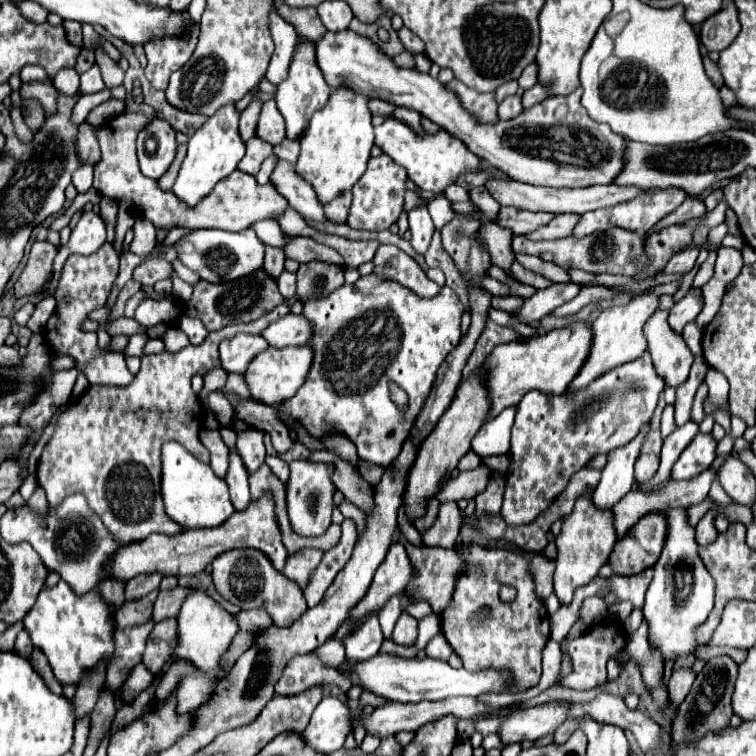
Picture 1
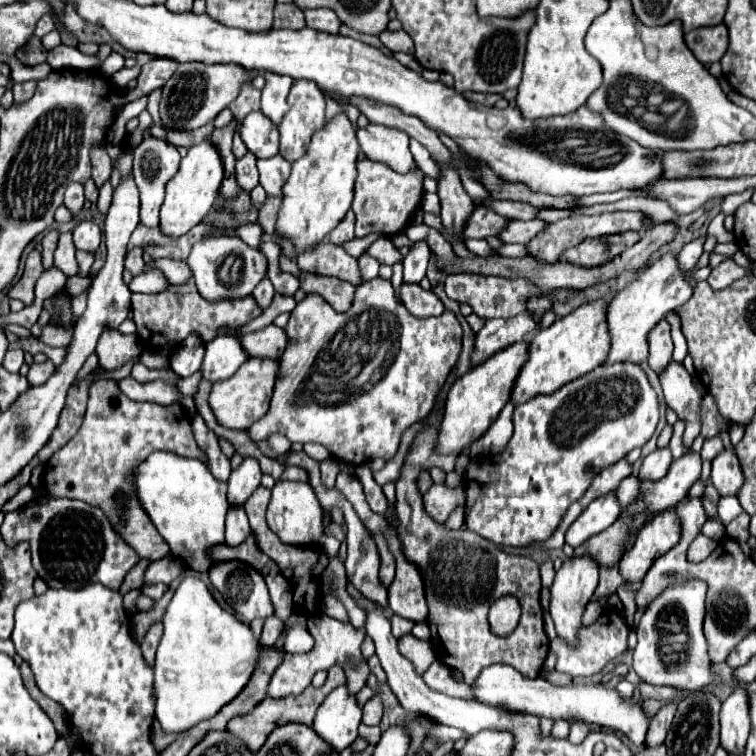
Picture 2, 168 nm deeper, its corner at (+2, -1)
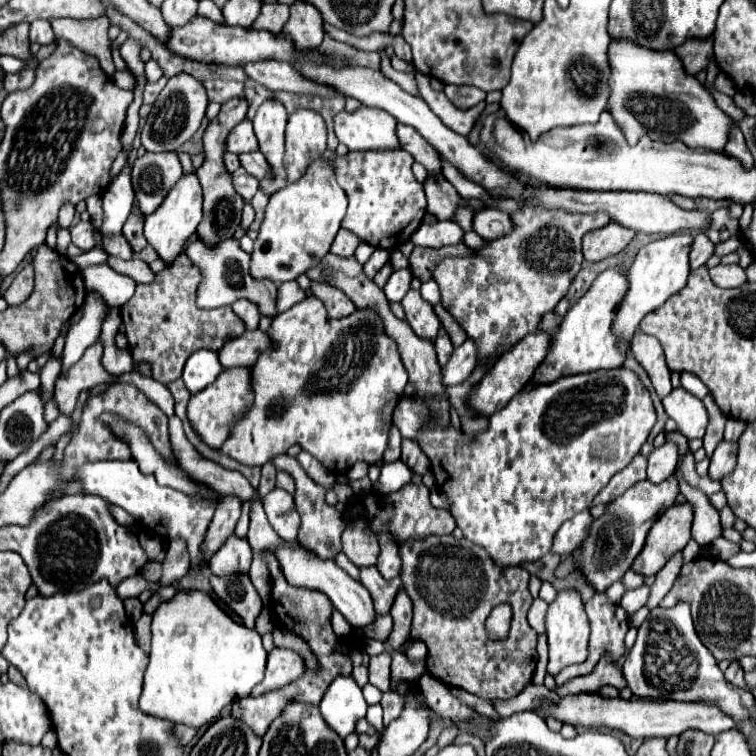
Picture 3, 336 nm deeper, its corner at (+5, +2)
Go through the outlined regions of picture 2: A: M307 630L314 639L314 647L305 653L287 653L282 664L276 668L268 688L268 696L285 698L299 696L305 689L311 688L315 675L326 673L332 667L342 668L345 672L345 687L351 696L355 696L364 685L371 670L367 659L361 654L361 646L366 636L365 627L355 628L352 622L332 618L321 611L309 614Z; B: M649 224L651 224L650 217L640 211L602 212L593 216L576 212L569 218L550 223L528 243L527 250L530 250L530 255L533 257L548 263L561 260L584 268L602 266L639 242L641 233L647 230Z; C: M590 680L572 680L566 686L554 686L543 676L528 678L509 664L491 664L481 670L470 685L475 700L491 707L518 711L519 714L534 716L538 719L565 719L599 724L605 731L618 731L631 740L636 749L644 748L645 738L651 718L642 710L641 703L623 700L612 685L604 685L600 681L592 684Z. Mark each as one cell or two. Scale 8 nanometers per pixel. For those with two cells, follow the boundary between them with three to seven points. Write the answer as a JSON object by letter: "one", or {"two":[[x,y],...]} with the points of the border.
{"A":"one","B":{"two":[[640,233],[630,229],[586,237],[576,245],[568,247],[560,255],[560,259]]},"C":"one"}

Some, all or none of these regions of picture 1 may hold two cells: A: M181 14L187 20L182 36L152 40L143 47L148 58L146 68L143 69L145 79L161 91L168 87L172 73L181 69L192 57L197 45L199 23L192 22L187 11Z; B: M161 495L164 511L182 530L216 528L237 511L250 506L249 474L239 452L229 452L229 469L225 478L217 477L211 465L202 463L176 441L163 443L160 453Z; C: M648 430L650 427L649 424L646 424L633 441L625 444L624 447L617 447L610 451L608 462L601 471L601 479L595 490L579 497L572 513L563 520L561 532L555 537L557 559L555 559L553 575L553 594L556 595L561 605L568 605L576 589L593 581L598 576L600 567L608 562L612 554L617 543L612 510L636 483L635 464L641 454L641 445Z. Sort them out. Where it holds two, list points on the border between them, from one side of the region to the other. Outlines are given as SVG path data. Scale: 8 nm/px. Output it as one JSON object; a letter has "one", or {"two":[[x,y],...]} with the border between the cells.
{"A":"one","B":{"two":[[225,478],[224,481],[227,484],[229,499],[235,511]]},"C":{"two":[[591,493],[591,502],[597,508],[611,510]]}}

